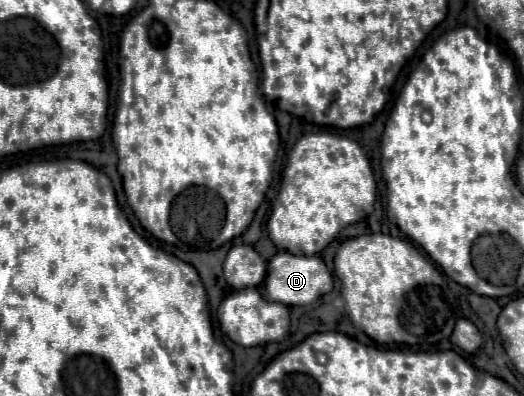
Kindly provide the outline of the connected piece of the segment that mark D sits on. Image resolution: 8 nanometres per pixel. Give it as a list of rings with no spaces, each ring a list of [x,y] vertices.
[[[288,251],[276,253],[268,261],[268,275],[259,286],[259,292],[268,301],[278,301],[284,305],[310,305],[316,301],[320,295],[332,291],[332,275],[326,269],[324,261],[318,255],[304,257],[304,255],[292,255]]]

